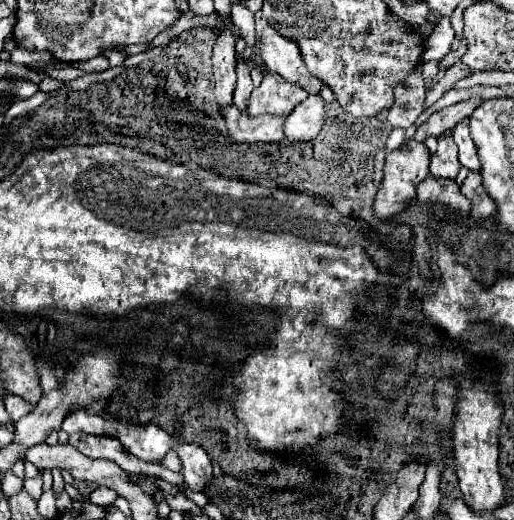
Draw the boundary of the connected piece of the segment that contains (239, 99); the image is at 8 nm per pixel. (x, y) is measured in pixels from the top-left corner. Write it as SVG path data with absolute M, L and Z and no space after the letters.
M237 59L237 87L233 91L233 103L245 111L247 105L249 105L249 95L253 91L253 81L251 81L251 75L249 75L249 67L243 59Z

